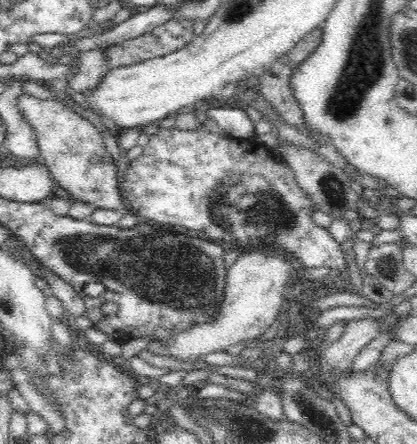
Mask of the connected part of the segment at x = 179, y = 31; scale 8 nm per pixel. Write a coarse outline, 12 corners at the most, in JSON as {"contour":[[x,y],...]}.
{"contour":[[172,19],[143,36],[108,46],[114,70],[191,44],[190,21]]}

